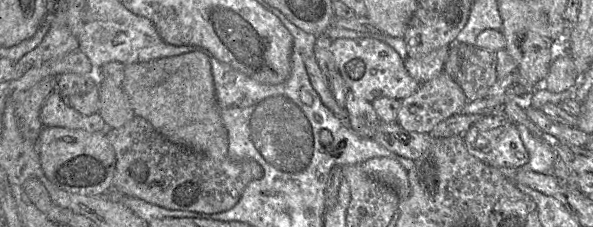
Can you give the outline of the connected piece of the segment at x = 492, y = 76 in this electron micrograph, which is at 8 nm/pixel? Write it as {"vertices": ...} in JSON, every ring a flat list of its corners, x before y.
{"vertices":[[463,44,460,46,460,57,457,82,468,101,486,98,489,89,497,80,495,53,477,45]]}

